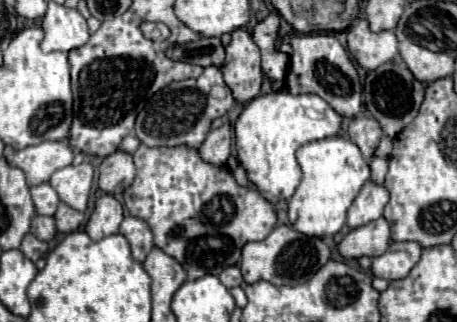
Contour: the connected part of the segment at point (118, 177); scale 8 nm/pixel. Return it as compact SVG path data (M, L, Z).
M118 150L102 160L98 186L106 194L116 194L126 190L132 184L134 176L136 176L136 168L134 168L132 156Z

